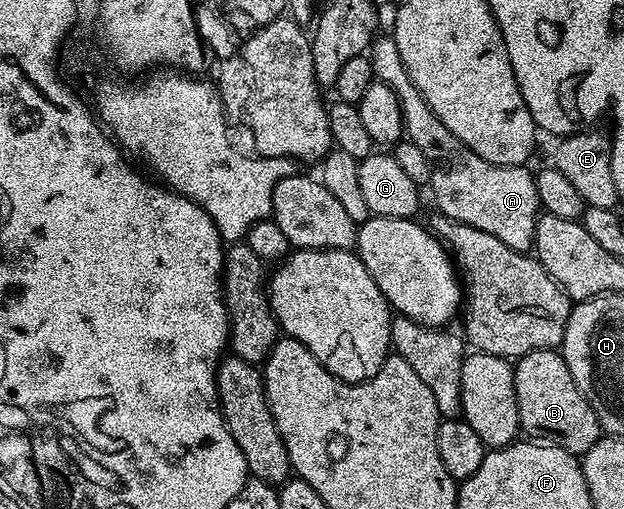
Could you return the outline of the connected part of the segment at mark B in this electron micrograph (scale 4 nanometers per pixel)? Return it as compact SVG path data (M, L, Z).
M532 350L516 359L513 375L515 376L515 396L519 404L519 420L521 429L530 439L557 446L574 456L584 456L603 436L601 421L595 416L591 404L579 392L575 380L565 363L565 357L557 350Z

